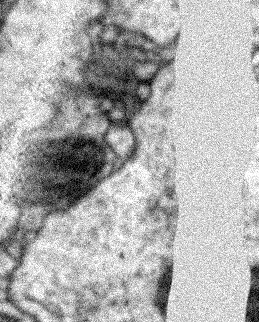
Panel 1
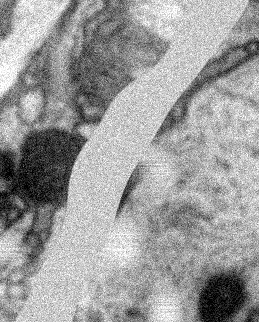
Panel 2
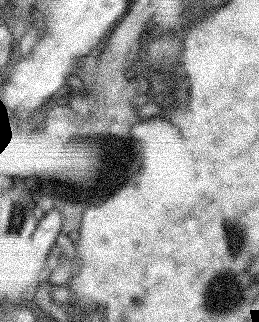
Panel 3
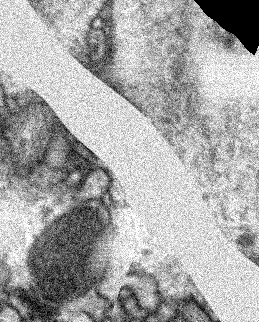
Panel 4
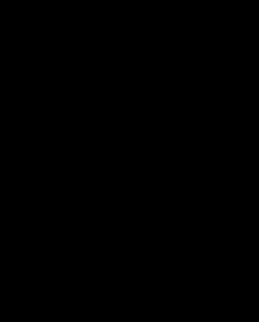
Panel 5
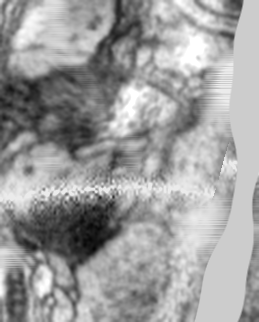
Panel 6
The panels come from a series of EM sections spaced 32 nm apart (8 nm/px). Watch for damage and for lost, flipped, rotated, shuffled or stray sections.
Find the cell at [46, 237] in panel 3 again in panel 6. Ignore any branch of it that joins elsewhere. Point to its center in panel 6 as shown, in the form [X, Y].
[44, 278]

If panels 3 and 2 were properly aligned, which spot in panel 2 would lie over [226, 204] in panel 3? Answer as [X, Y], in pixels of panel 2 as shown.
[225, 262]

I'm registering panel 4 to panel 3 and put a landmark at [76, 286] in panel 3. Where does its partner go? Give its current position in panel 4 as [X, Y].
[165, 299]

